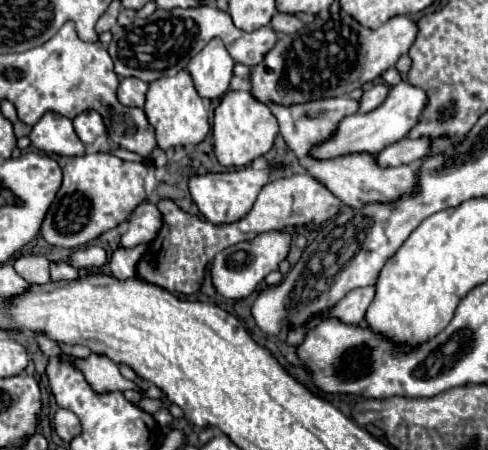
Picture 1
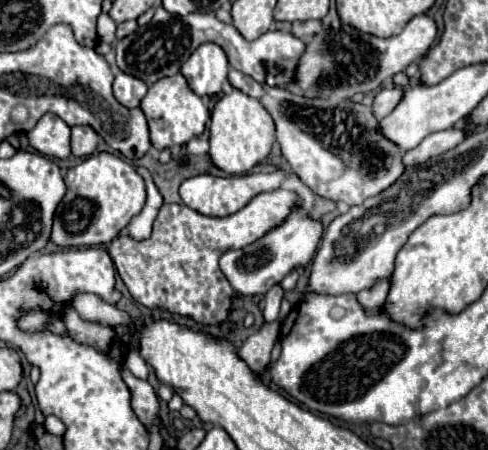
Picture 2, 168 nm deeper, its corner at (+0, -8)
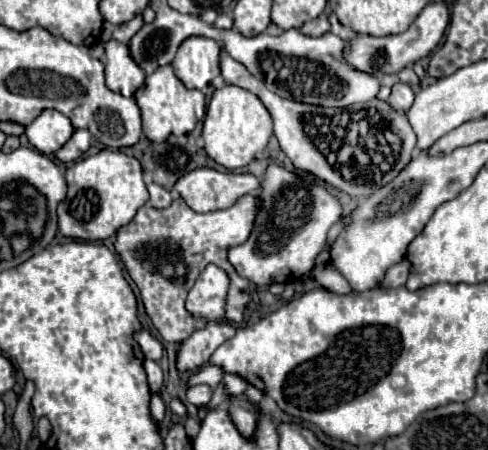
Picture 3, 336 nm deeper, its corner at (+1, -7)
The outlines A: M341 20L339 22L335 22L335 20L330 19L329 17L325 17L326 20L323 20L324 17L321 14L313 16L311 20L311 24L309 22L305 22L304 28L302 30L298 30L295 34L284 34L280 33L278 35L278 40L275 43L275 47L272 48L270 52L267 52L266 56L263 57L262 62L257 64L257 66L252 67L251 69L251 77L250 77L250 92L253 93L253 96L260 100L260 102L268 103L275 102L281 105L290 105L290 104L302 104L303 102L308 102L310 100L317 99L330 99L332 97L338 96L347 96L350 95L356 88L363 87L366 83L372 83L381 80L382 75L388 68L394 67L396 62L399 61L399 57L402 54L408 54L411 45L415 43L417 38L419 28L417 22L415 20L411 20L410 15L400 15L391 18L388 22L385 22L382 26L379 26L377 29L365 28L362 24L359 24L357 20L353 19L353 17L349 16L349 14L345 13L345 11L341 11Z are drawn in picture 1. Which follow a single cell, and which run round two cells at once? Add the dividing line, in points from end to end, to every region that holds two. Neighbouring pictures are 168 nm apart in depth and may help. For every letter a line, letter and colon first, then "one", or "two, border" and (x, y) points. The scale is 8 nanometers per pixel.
A: one

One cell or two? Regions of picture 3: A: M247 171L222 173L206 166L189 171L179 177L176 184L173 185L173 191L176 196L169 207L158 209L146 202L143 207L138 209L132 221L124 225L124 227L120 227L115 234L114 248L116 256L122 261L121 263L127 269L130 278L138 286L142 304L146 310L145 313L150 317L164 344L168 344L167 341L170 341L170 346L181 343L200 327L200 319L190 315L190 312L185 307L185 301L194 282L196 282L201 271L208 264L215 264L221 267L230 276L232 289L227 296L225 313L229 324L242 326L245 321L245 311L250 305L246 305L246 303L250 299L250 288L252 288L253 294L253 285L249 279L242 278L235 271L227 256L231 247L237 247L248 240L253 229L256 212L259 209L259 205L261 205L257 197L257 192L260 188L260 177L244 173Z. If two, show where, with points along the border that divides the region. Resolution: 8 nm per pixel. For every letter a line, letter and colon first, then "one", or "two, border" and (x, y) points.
A: two, border (256, 194), (243, 194), (230, 206), (207, 212), (198, 212), (192, 209), (176, 195)

